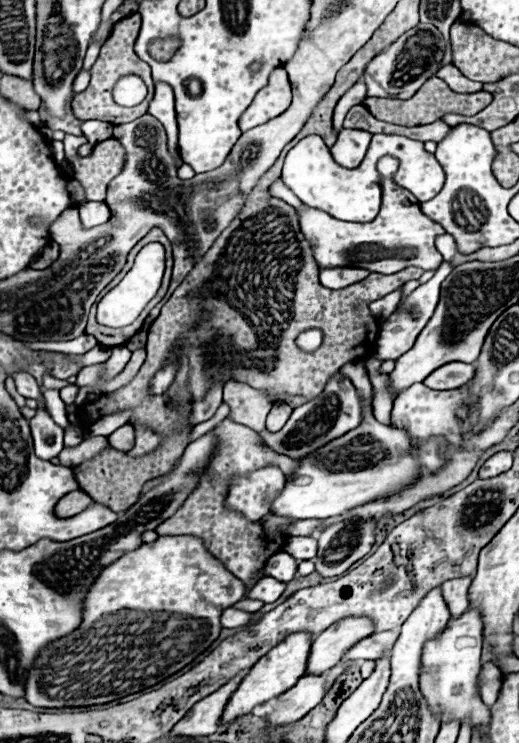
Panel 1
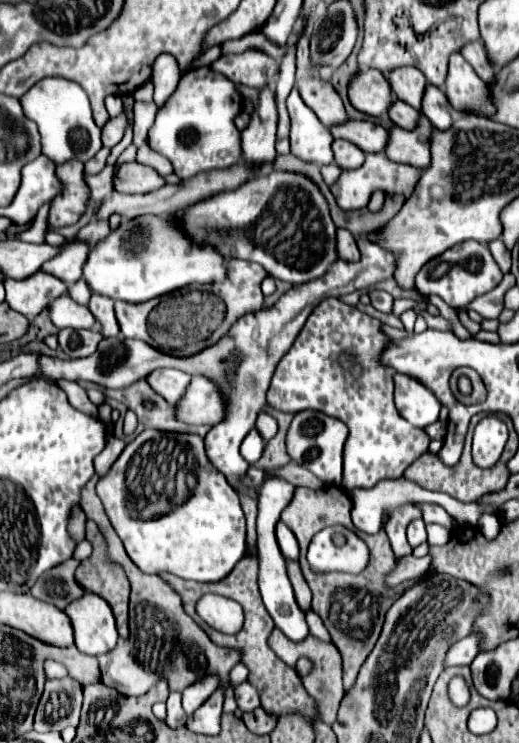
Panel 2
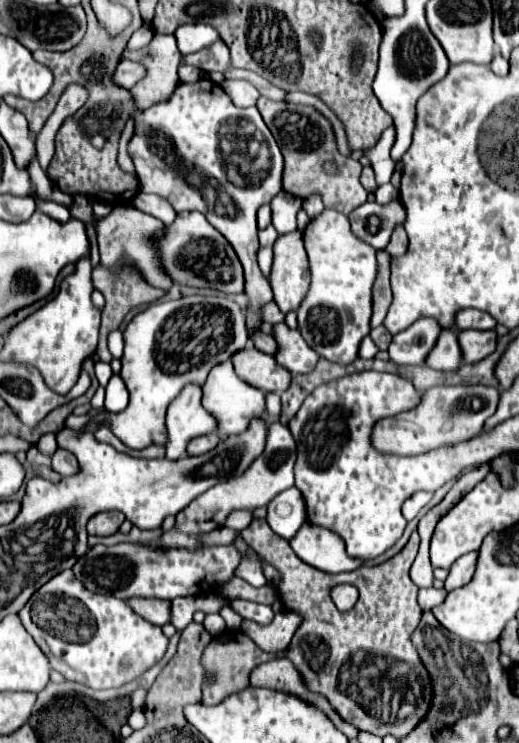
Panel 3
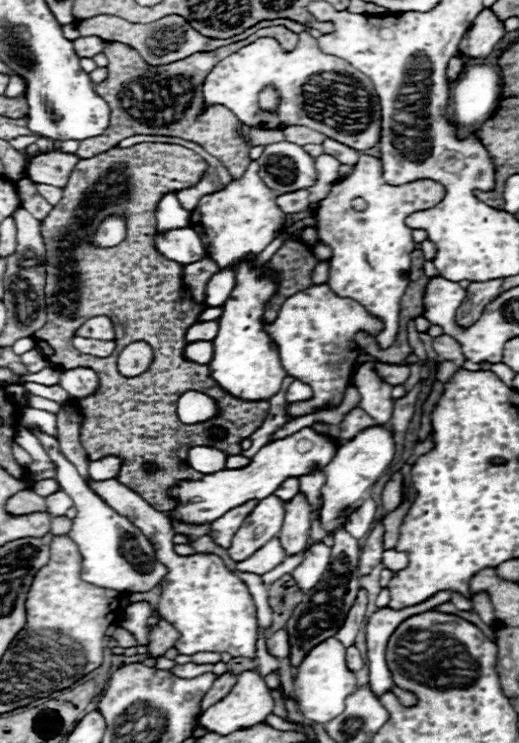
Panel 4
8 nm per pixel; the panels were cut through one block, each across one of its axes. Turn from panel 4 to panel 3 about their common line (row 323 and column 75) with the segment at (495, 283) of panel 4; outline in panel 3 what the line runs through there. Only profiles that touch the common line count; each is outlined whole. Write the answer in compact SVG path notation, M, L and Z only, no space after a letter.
M56 450L56 454L52 456L52 468L60 474L60 476L74 476L80 472L80 466L78 466L78 460L76 456L72 456L70 452L66 450Z

